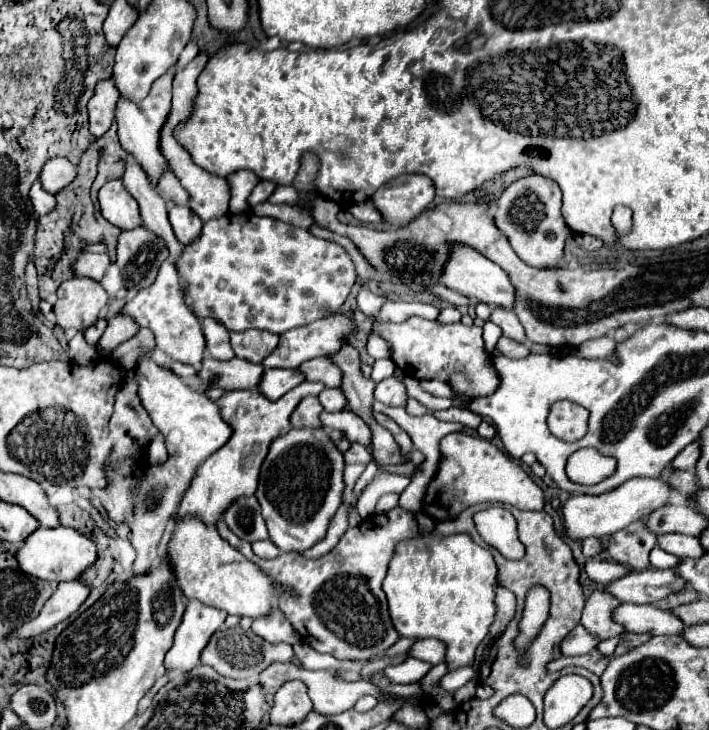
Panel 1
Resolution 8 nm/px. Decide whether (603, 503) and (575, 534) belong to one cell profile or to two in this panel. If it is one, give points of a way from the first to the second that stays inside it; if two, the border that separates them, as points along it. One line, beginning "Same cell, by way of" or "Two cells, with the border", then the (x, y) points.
Same cell, by way of (587, 518)

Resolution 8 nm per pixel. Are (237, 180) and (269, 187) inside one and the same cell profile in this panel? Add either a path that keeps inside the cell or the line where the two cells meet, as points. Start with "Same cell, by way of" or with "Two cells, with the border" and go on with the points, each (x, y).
Two cells, with the border (250, 208), (248, 198), (250, 192), (252, 192), (252, 190), (254, 189), (254, 186), (258, 184), (259, 179)

